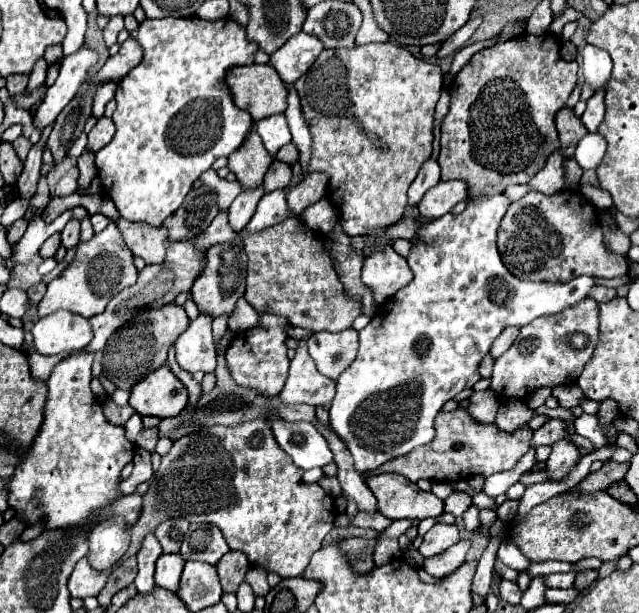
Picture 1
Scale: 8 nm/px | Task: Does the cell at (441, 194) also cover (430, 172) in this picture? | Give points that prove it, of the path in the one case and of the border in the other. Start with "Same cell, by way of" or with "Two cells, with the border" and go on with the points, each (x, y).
Two cells, with the border (417, 207), (422, 197), (430, 189), (439, 185), (441, 181)

